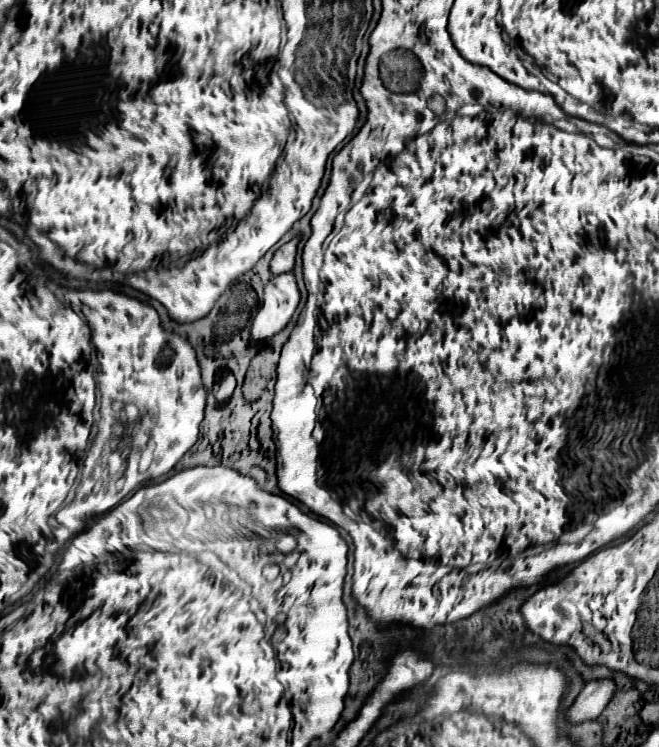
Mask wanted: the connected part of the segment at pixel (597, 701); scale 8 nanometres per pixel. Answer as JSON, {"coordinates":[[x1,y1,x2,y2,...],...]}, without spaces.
{"coordinates":[[593,680,589,682,583,692,577,696,575,704,567,710,565,718,571,724,579,724,585,720,595,720,611,702,617,686,613,680]]}

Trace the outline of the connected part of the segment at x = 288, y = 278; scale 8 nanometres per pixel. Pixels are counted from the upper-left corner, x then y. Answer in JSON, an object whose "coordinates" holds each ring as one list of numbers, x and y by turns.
{"coordinates":[[293,272,273,276,265,286,265,300,251,324,249,346,263,348,271,338,281,332,293,318,299,304,299,290]]}

